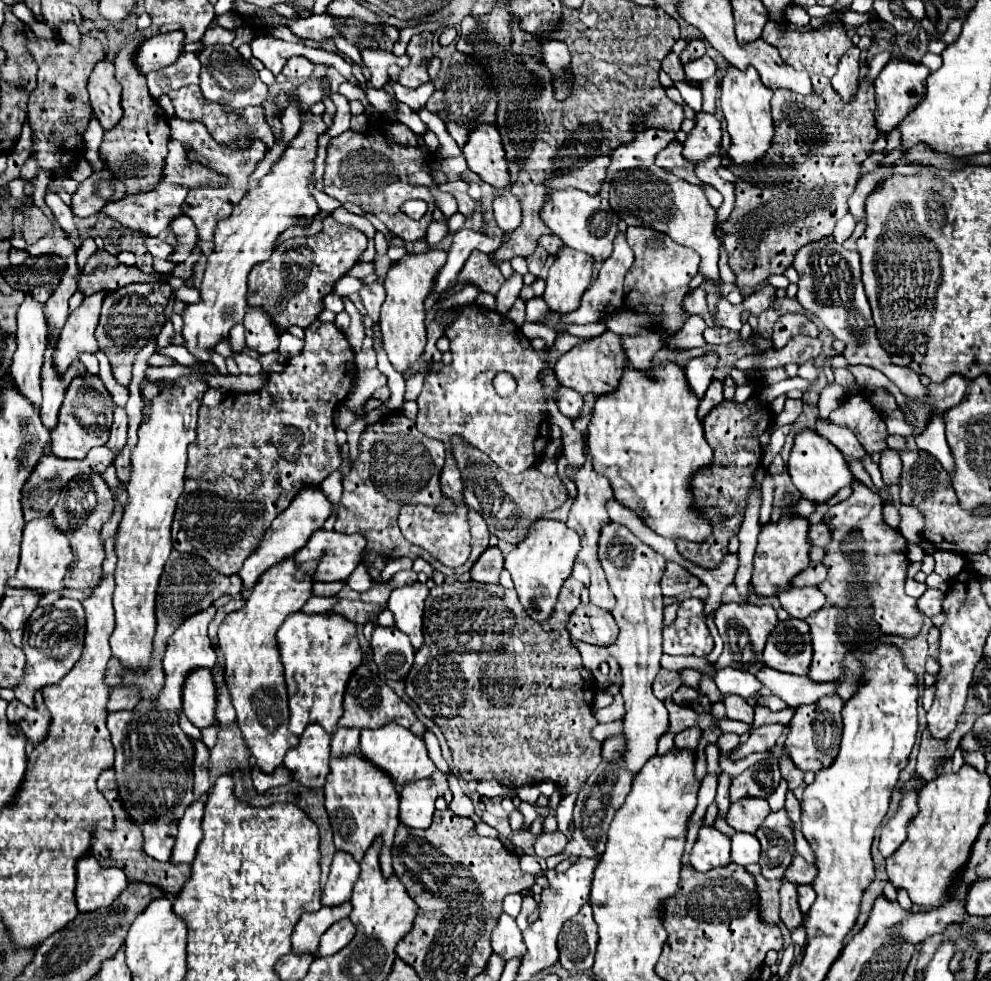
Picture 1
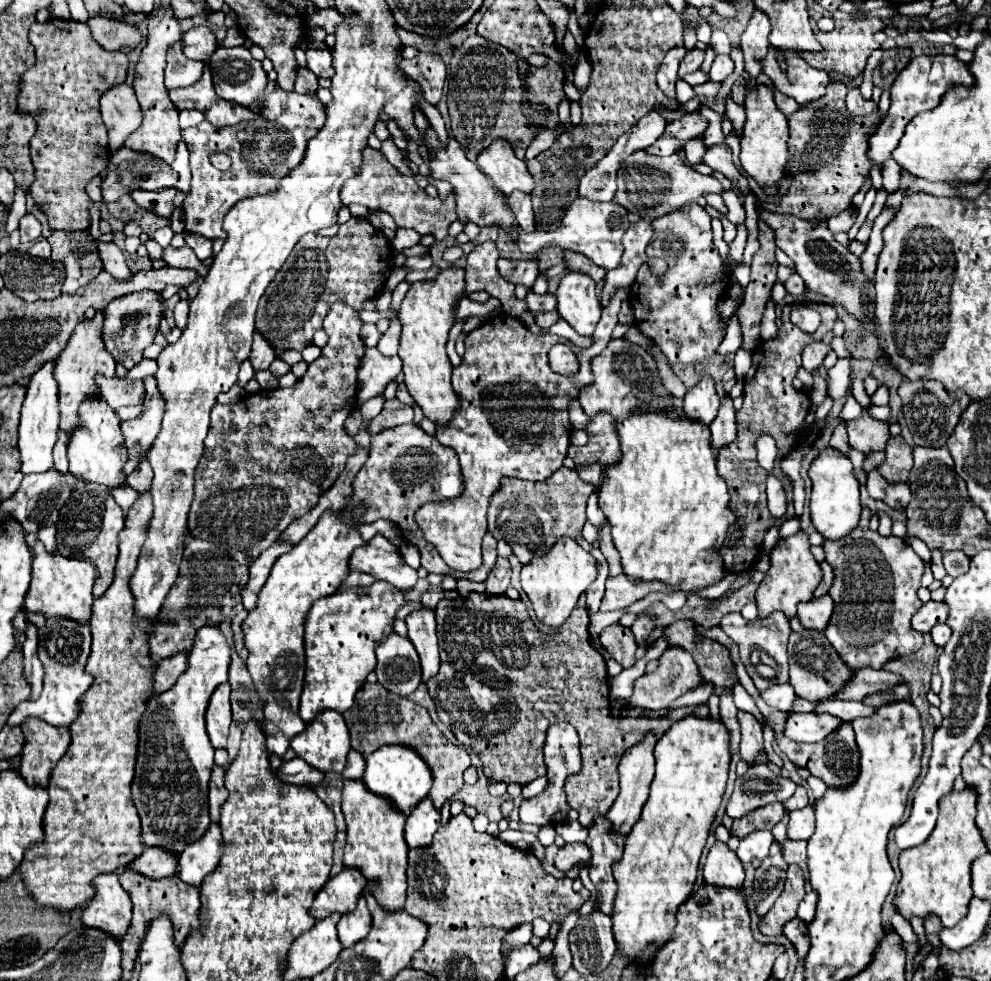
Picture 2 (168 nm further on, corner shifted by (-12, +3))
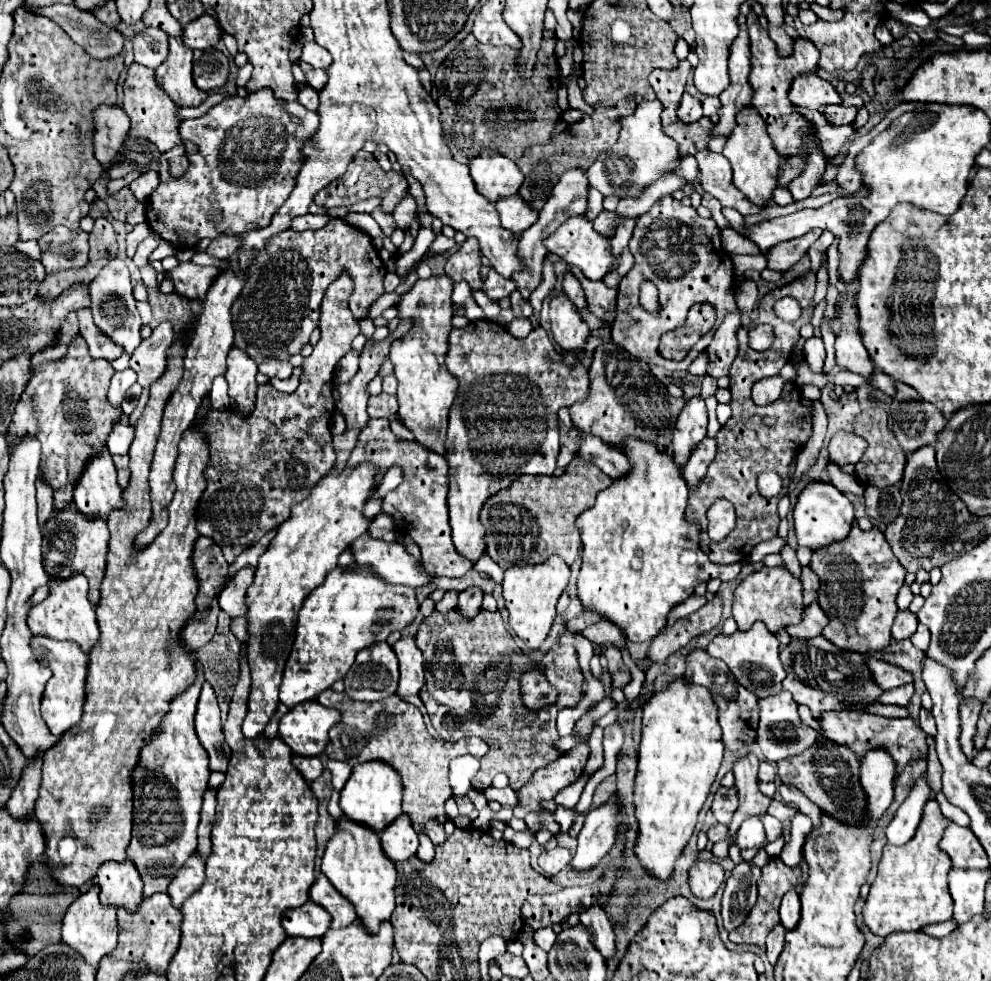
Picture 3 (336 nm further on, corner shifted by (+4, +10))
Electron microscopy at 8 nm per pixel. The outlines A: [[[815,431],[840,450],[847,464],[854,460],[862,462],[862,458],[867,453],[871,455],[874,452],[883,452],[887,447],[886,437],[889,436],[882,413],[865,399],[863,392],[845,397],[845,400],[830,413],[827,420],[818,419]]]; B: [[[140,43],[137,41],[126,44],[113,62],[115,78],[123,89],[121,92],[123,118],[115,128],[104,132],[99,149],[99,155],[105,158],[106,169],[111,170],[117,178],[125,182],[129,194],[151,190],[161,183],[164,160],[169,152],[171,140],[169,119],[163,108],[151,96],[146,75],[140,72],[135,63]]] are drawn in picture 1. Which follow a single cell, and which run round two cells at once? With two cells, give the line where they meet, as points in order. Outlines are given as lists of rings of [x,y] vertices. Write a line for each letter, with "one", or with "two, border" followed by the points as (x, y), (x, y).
A: two, border (827, 420), (837, 425), (845, 425), (867, 452)
B: one

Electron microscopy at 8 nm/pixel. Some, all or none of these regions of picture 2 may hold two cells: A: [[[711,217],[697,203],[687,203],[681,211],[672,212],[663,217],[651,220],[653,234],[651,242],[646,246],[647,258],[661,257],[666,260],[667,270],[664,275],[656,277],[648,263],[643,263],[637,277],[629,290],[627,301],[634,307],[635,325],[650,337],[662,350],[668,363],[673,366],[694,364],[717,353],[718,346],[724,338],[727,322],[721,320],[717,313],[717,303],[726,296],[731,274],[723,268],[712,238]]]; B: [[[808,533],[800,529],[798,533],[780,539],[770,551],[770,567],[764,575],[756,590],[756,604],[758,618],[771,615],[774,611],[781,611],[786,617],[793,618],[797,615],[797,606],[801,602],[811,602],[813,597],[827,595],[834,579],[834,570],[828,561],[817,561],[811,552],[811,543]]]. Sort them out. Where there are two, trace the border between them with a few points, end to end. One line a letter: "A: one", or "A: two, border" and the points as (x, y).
A: one
B: two, border (820, 563), (822, 576), (813, 590), (813, 596)

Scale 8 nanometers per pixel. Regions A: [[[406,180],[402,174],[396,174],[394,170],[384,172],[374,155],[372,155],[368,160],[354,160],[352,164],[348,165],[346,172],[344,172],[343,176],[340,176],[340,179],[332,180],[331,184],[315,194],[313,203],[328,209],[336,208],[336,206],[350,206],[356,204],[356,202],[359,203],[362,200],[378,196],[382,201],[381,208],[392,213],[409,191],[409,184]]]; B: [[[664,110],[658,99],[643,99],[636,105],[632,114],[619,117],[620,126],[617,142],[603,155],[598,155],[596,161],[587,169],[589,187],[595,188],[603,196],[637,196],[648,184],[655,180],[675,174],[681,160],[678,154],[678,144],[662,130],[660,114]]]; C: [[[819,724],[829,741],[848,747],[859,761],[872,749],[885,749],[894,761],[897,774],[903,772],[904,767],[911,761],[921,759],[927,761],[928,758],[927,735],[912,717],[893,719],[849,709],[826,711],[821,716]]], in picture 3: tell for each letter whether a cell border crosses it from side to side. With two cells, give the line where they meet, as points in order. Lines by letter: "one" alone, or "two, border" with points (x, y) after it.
A: one
B: one
C: one

